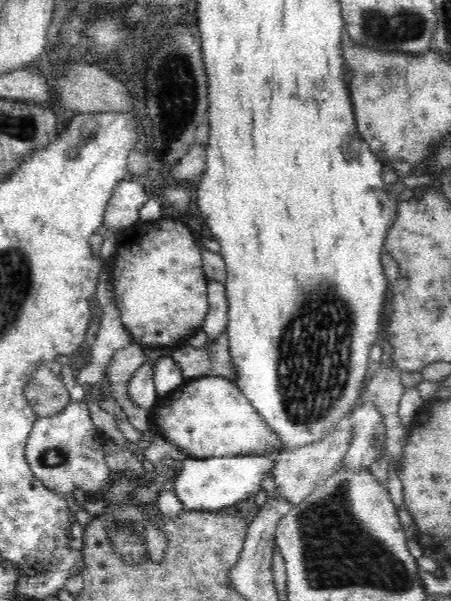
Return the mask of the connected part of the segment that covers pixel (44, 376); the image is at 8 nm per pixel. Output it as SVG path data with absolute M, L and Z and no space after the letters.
M48 364L36 370L33 379L28 382L24 390L24 397L38 417L53 416L63 412L70 403L68 389L61 377L52 373Z

